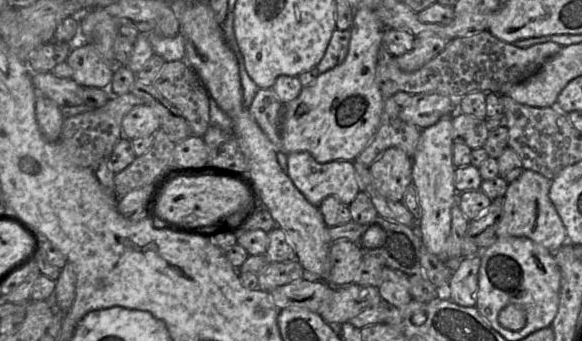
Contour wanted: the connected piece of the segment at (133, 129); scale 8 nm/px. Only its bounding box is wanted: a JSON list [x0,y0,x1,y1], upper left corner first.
[122,105,160,140]

